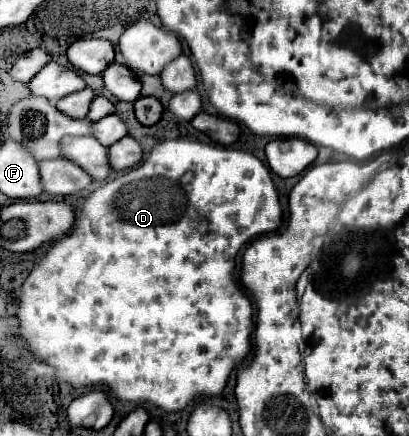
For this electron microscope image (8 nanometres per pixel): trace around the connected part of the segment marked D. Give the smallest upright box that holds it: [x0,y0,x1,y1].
[19,139,283,413]

